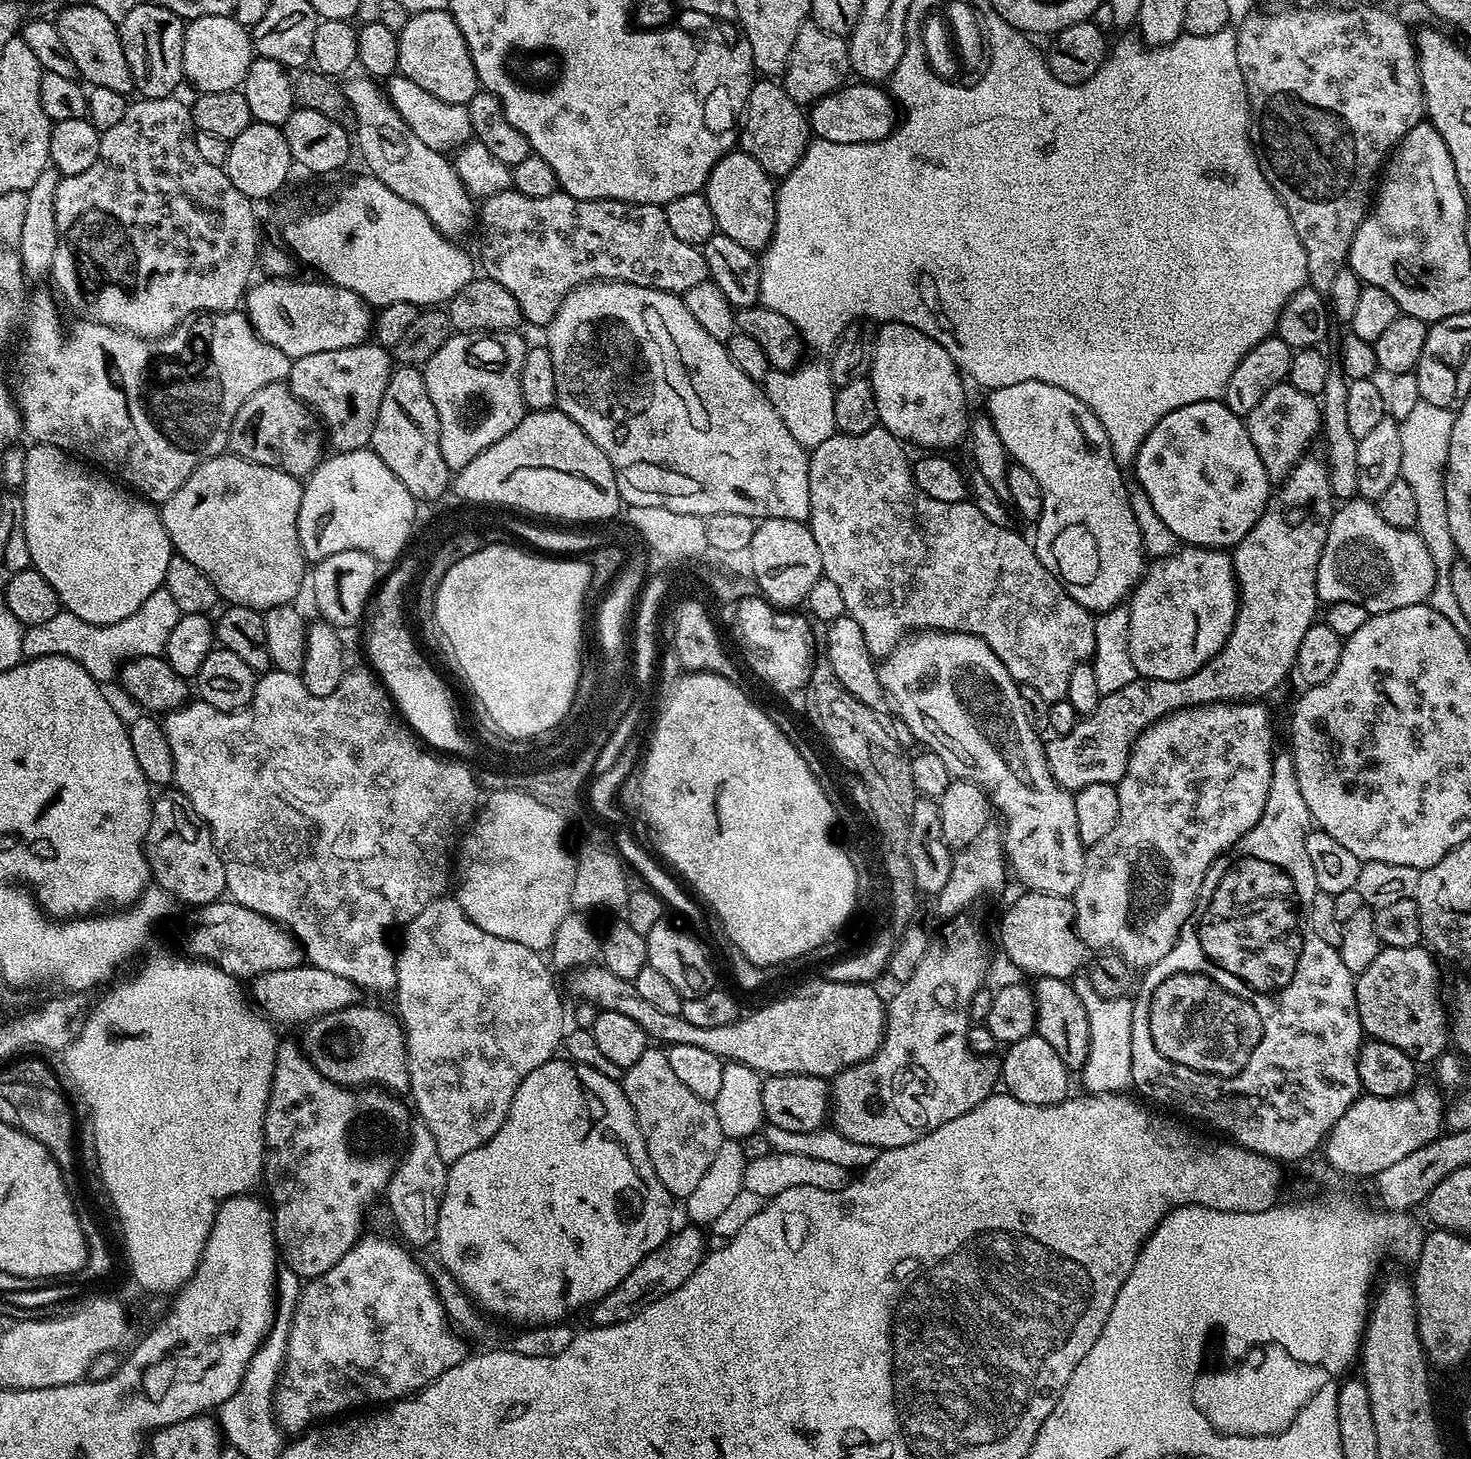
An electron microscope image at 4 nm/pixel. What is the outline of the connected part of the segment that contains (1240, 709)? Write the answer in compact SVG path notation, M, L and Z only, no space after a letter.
M1235 701L1226 704L1205 704L1198 708L1184 708L1152 724L1136 740L1128 759L1127 772L1117 784L1118 820L1109 834L1100 838L1097 843L1089 845L1084 857L1082 882L1072 895L1075 906L1076 933L1080 935L1080 941L1089 949L1100 948L1096 950L1107 950L1109 953L1118 955L1132 970L1149 968L1154 962L1158 962L1158 958L1166 958L1166 954L1170 954L1170 950L1180 937L1182 926L1188 920L1197 897L1200 895L1202 878L1206 870L1221 853L1229 851L1257 824L1262 816L1262 810L1265 809L1266 798L1270 790L1270 778L1273 777L1273 758L1276 746L1274 746L1272 720L1263 704L1259 701Z

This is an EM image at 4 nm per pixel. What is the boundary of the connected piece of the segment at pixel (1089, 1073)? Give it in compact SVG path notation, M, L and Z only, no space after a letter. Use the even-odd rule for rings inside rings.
M1080 974L1071 981L1071 986L1082 998L1090 1022L1090 1054L1086 1058L1082 1075L1084 1084L1092 1094L1120 1094L1131 1085L1130 1074L1130 1018L1132 1000L1128 998L1102 998L1088 981L1087 975Z

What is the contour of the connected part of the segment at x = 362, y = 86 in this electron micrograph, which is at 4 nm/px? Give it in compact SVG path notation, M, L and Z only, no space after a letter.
M361 77L347 79L342 87L347 100L354 106L354 140L367 166L365 169L394 194L423 210L435 228L449 239L459 239L471 228L473 231L478 216L476 202L458 178L453 161L445 153L431 150L422 138L414 134L375 79Z

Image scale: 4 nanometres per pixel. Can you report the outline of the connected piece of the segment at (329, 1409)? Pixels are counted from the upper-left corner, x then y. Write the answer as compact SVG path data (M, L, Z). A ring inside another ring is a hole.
M368 1236L357 1240L355 1246L326 1274L307 1281L303 1285L300 1297L297 1300L296 1313L290 1326L288 1353L286 1354L283 1375L279 1380L275 1392L275 1409L277 1422L285 1433L303 1434L313 1427L317 1422L327 1421L329 1418L339 1417L341 1414L348 1414L351 1408L360 1408L363 1404L376 1404L372 1406L387 1406L397 1400L403 1400L405 1396L414 1396L417 1392L438 1379L450 1366L458 1366L470 1355L470 1348L467 1348L465 1337L454 1327L448 1311L444 1309L444 1303L440 1301L440 1295L436 1293L436 1286L432 1282L429 1269L424 1269L410 1253L403 1243L395 1244L384 1236Z

